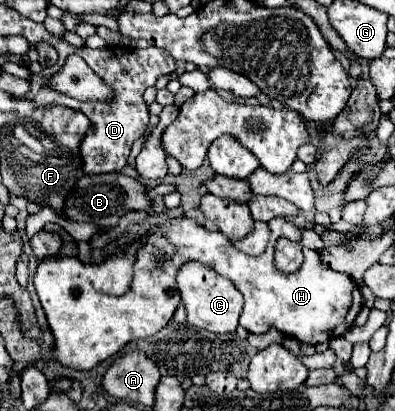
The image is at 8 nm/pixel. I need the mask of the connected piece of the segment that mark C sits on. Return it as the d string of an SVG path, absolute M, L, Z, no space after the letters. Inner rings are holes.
M186 261L178 269L176 283L178 283L178 291L182 295L182 303L186 307L190 325L202 327L212 333L234 333L236 331L244 301L242 301L240 291L234 289L234 285L226 277L218 275L216 271L210 271L210 267L206 267L204 263Z

